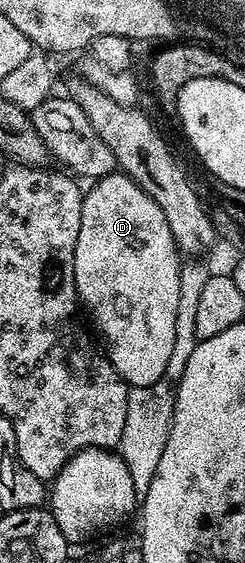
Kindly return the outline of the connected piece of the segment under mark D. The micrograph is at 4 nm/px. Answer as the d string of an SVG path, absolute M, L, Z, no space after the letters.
M116 172L98 179L92 186L95 187L91 191L88 189L83 195L81 232L77 235L75 250L75 280L78 301L86 309L87 306L91 309L91 318L95 321L96 328L103 333L104 340L107 341L105 353L110 358L115 371L122 376L128 387L157 384L157 380L161 380L161 376L165 372L165 364L169 364L169 355L173 353L173 331L177 324L177 296L179 295L179 272L181 269L179 247L175 244L175 237L169 228L169 220L165 218L165 212L128 174Z

